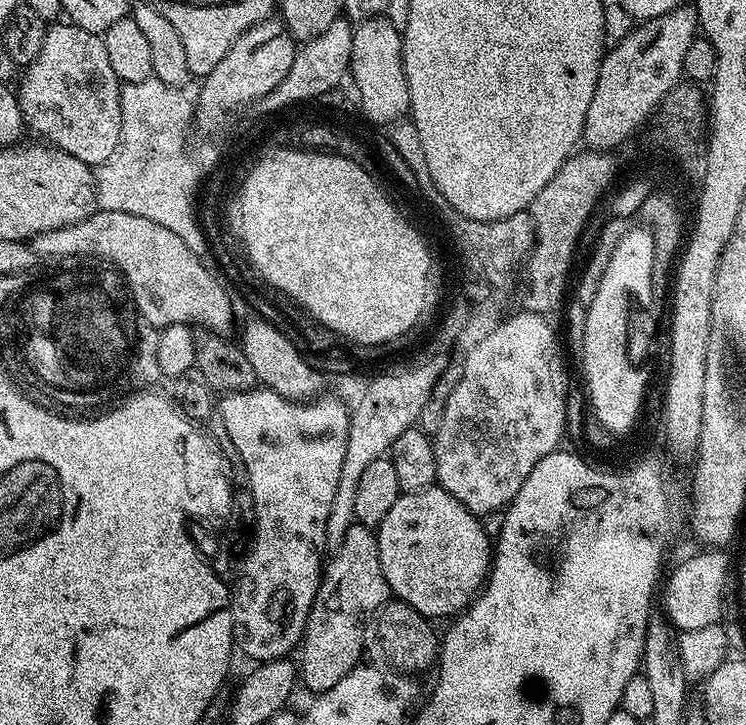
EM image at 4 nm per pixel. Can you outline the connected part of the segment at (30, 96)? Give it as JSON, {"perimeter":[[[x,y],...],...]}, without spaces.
{"perimeter":[[[52,22],[45,27],[42,50],[38,50],[38,58],[23,69],[19,77],[18,99],[20,113],[24,116],[25,125],[37,132],[53,148],[66,150],[66,154],[74,154],[89,166],[104,164],[120,141],[122,126],[122,106],[120,105],[120,80],[110,67],[110,58],[106,54],[103,35],[82,30],[71,22]]]}

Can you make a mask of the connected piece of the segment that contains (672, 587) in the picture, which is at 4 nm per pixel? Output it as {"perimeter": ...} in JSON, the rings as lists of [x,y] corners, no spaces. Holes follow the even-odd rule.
{"perimeter":[[[700,550],[688,556],[672,572],[668,589],[664,592],[663,615],[673,629],[680,632],[702,630],[702,626],[721,623],[723,610],[723,590],[729,583],[728,560],[720,550]],[[672,619],[672,620],[671,620]]]}

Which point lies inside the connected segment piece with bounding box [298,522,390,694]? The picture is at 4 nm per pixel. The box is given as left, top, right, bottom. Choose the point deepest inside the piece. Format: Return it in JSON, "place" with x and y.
{"place":[352,588]}

